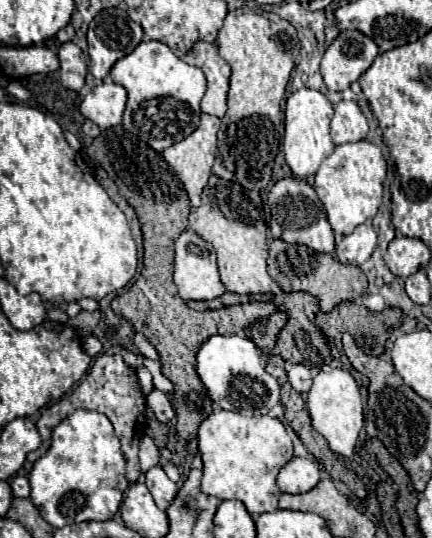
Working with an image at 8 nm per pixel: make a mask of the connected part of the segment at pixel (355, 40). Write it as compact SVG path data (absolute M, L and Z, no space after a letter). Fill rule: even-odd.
M357 29L341 31L337 39L327 47L321 61L321 75L329 91L345 91L353 81L365 73L379 47L369 43L369 37Z

